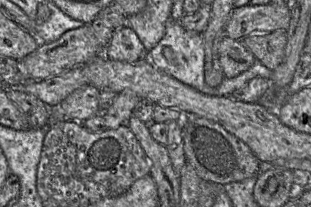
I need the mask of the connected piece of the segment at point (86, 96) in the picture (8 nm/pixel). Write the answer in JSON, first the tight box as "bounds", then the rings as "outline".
{"bounds":[59,84,102,123],"outline":[[[86,84],[65,98],[59,108],[66,119],[83,123],[94,115],[102,114],[99,108],[99,94],[97,87]]]}

